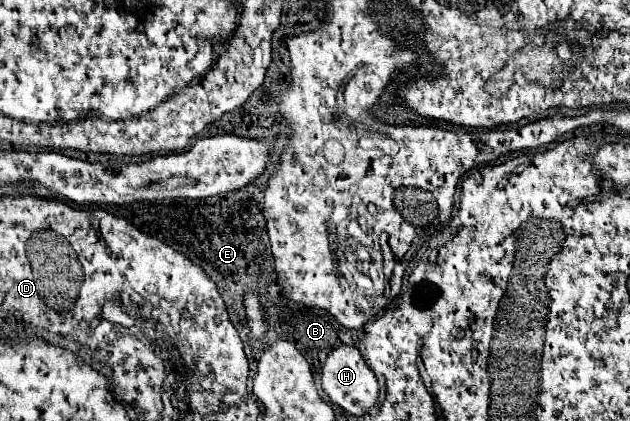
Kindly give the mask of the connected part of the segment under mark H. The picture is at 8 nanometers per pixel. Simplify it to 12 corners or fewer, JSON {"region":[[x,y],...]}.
{"region":[[355,347],[333,349],[321,369],[329,397],[379,397]]}

